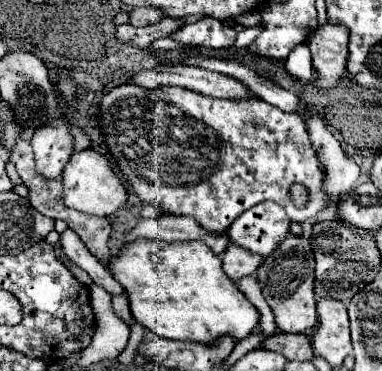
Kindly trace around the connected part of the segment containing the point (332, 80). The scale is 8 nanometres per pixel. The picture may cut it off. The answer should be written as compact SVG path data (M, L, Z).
M326 24L318 28L308 46L312 50L312 64L318 72L316 84L322 88L338 86L340 78L346 74L346 56L348 56L348 32L344 26Z

